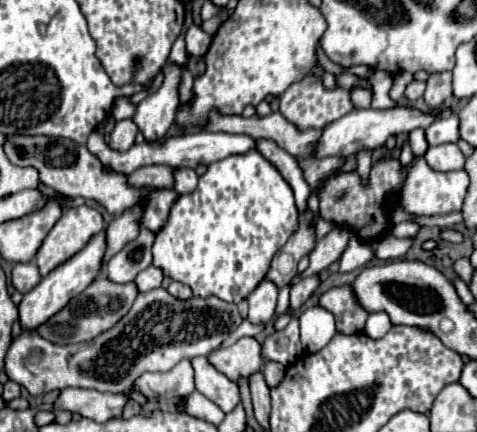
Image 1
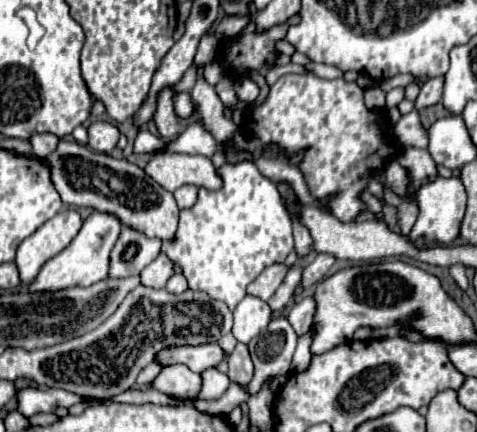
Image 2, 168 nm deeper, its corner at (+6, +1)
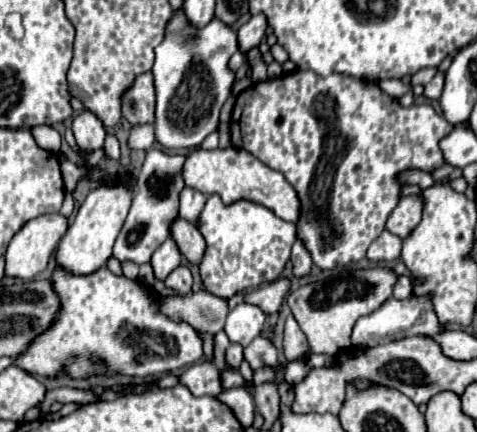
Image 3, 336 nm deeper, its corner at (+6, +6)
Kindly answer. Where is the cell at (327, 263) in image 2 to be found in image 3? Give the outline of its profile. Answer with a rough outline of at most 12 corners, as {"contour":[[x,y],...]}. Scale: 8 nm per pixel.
{"contour":[[253,83],[231,143],[281,171],[321,269],[365,257],[451,123],[375,83]]}

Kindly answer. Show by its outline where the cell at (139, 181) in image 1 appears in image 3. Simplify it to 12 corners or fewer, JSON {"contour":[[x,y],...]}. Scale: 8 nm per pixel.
{"contour":[[245,149],[187,151],[181,177],[299,223],[293,185]]}

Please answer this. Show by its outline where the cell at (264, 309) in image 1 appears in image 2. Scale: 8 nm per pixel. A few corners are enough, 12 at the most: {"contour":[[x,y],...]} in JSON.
{"contour":[[245,296],[233,310],[233,336],[249,344],[271,320],[267,302]]}

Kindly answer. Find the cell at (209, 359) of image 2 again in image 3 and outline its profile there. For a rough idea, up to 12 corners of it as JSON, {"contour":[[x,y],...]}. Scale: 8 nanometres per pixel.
{"contour":[[107,267],[55,269],[57,321],[27,373],[143,379],[203,357],[199,333]]}

